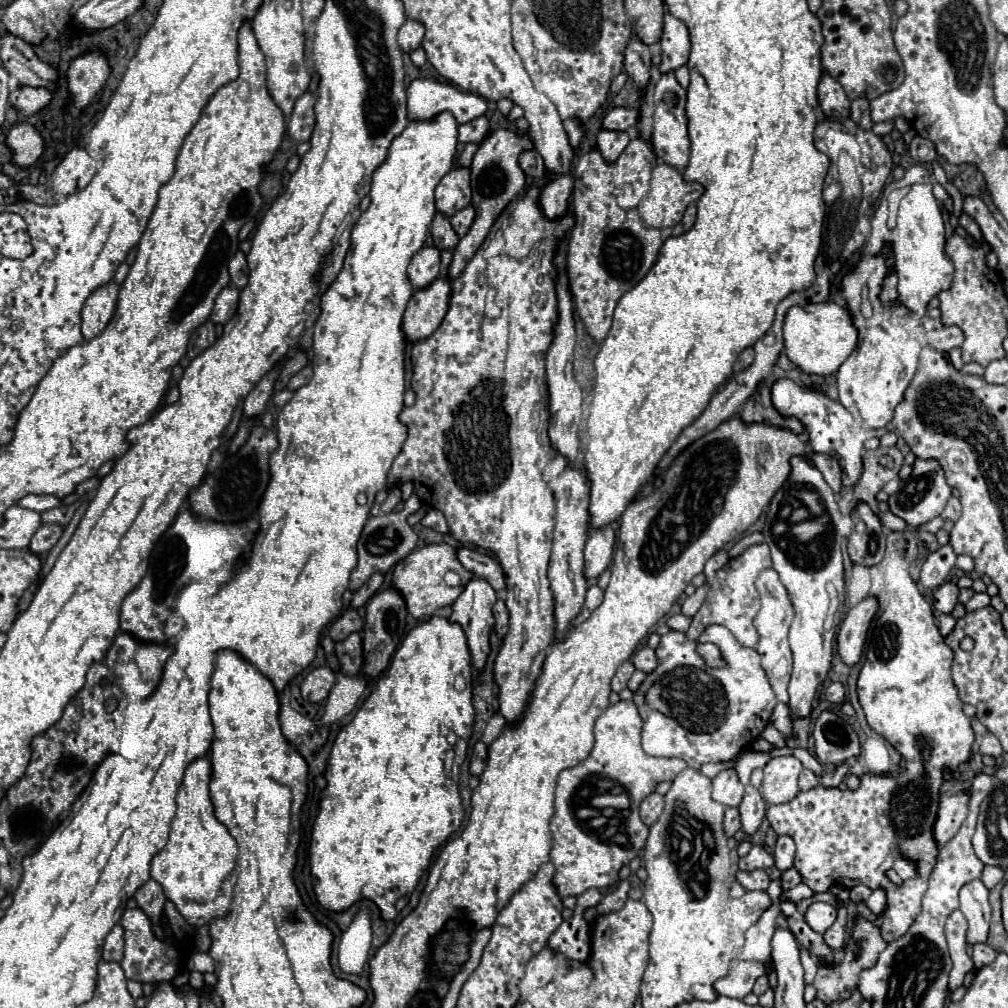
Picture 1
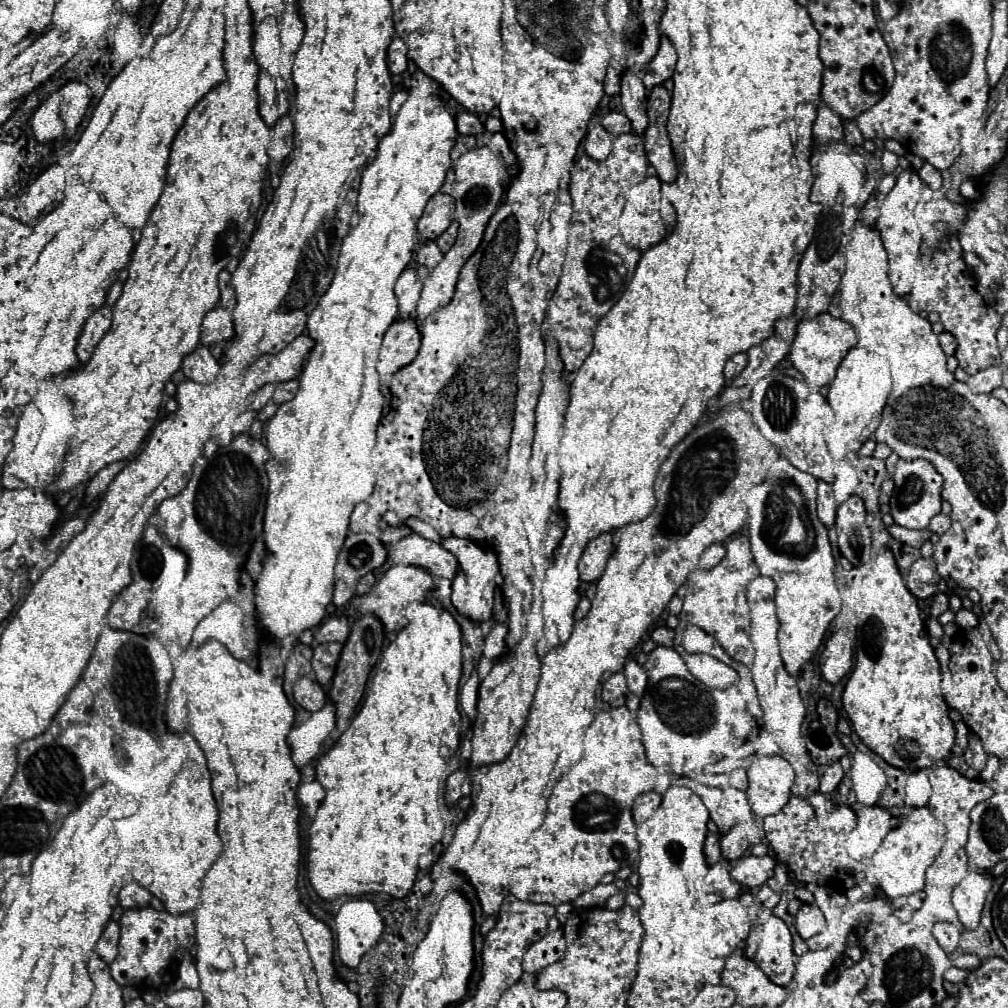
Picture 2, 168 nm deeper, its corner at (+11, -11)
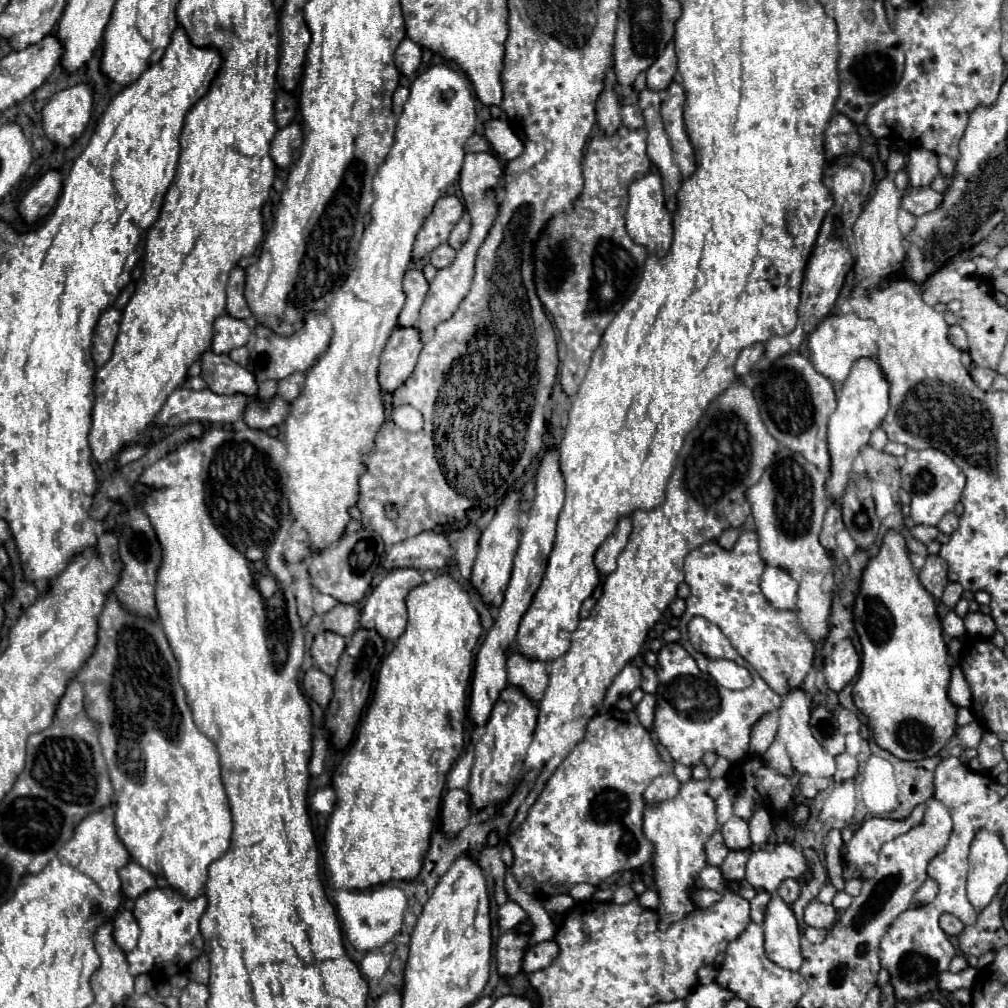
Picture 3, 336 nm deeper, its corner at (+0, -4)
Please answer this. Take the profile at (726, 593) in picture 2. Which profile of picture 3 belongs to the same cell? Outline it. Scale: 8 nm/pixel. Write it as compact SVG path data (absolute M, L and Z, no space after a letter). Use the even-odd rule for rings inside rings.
M742 530L732 550L724 550L716 542L692 550L684 562L690 596L686 598L686 614L682 622L688 622L692 616L704 616L720 626L738 654L766 680L774 692L782 696L790 688L800 686L804 676L810 672L814 644L800 632L800 624L792 610L780 612L766 602L760 592L760 576L764 568L766 562L758 554L756 532Z

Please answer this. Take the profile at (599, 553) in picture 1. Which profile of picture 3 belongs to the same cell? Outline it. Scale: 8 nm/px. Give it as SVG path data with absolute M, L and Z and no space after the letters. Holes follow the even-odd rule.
M622 518L616 526L616 530L602 542L602 546L596 550L594 564L600 574L610 574L616 570L616 558L624 550L624 544L628 542L628 536L632 532L632 524L628 518Z

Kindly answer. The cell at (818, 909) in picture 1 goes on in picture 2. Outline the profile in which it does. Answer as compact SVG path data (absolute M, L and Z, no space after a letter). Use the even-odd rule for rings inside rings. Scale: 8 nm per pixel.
M805 903L805 905L801 905L799 913L795 915L795 927L803 939L809 939L825 929L825 917L817 905Z

